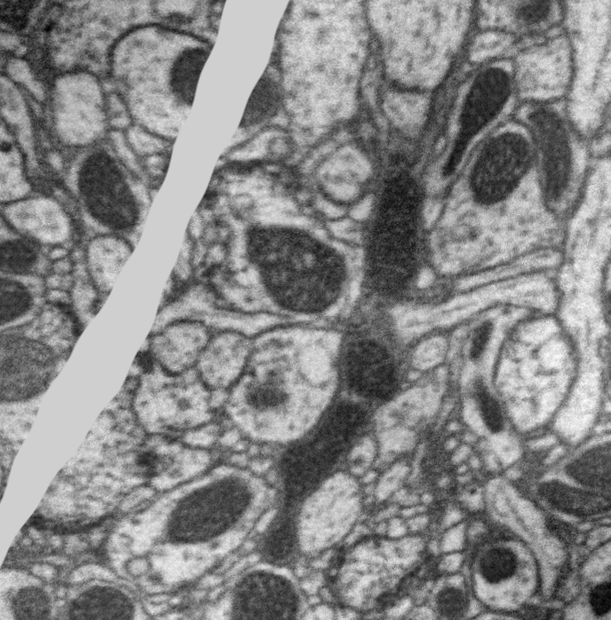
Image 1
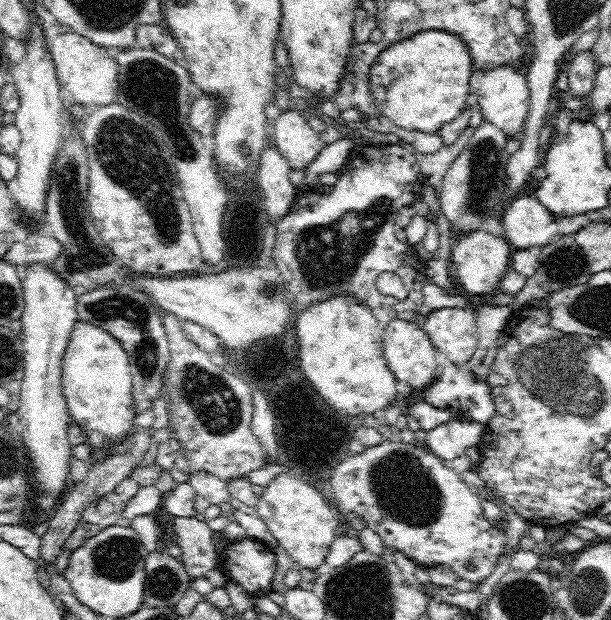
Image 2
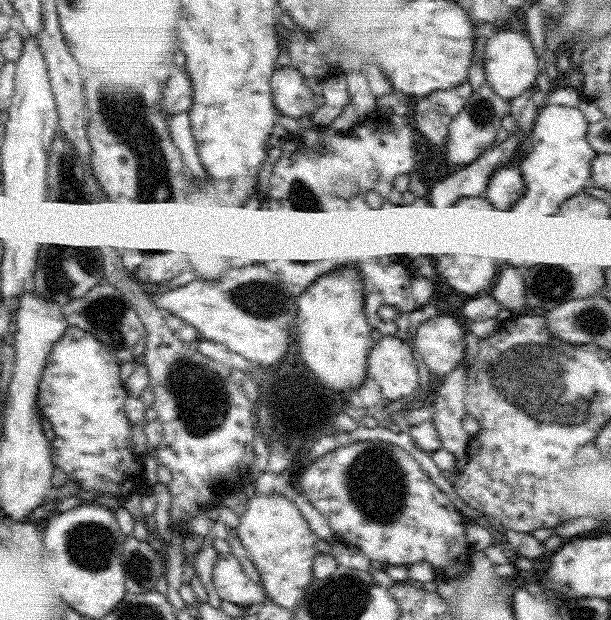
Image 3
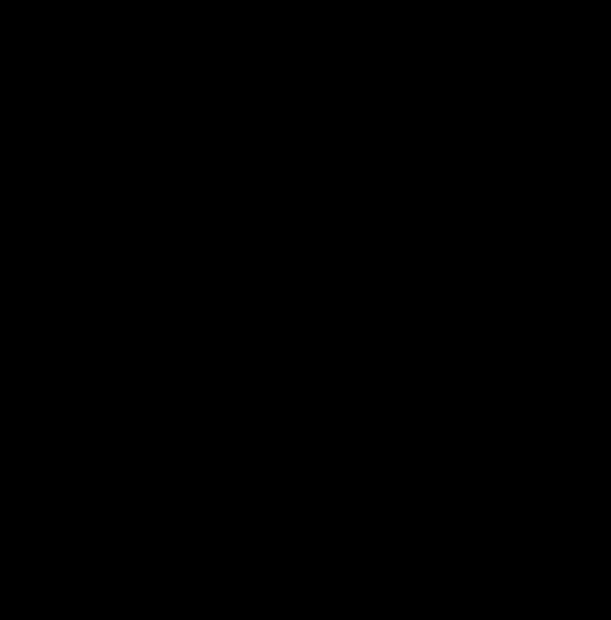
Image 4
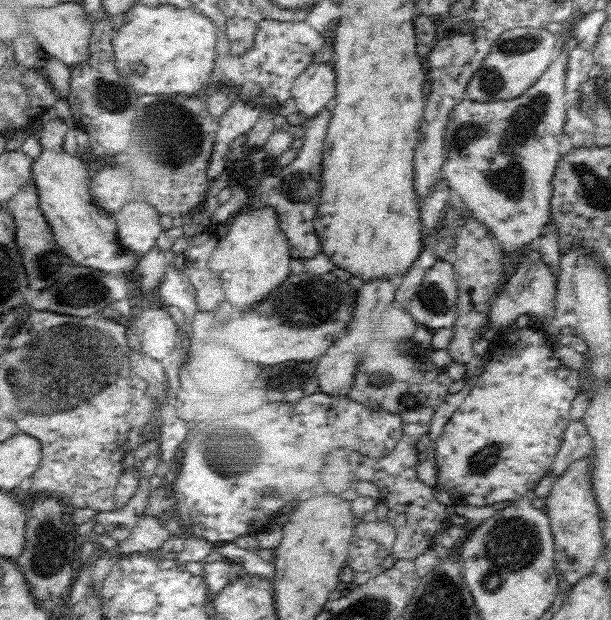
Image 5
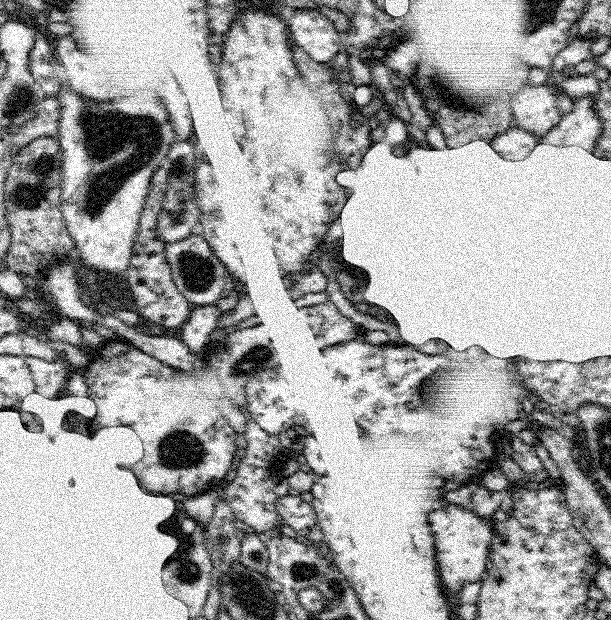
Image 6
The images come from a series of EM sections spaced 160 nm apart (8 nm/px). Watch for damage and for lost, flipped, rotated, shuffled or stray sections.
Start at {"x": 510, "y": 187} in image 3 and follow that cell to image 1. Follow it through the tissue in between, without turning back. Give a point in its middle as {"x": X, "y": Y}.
{"x": 48, "y": 221}

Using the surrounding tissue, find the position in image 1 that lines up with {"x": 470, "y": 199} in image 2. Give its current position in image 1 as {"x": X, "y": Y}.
{"x": 118, "y": 190}

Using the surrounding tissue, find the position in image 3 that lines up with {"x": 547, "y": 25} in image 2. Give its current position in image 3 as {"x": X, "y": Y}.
{"x": 545, "y": 15}

